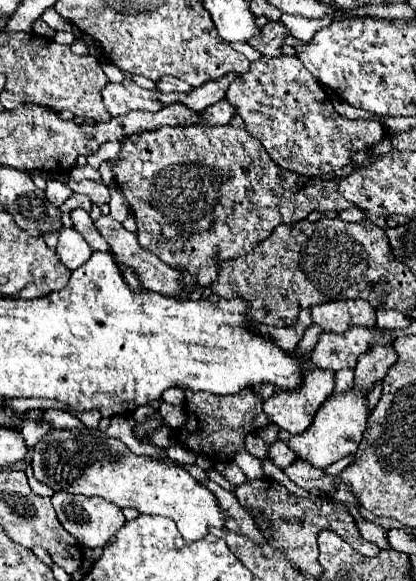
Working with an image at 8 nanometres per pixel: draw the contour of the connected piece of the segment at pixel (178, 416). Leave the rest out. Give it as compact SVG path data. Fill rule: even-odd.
M162 403L160 405L160 417L166 421L166 425L170 429L182 429L182 425L186 423L186 413L184 413L184 407L176 407L176 405L168 405L168 403Z

